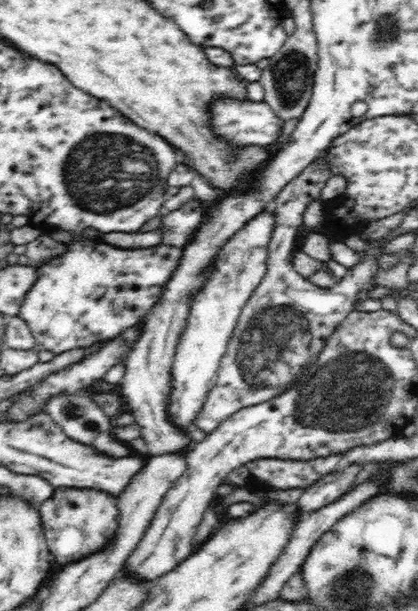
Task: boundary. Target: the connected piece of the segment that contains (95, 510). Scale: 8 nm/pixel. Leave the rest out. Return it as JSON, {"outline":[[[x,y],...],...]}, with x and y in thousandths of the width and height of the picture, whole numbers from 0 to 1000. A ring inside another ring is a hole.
{"outline":[[[132,797],[127,810],[91,833],[112,900],[148,928],[246,899],[282,864],[287,833],[280,815],[225,799]]]}

